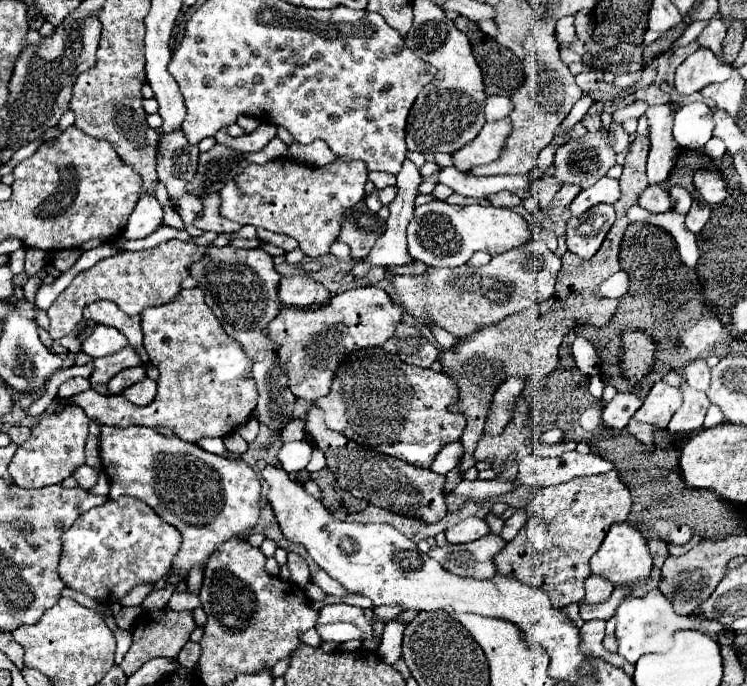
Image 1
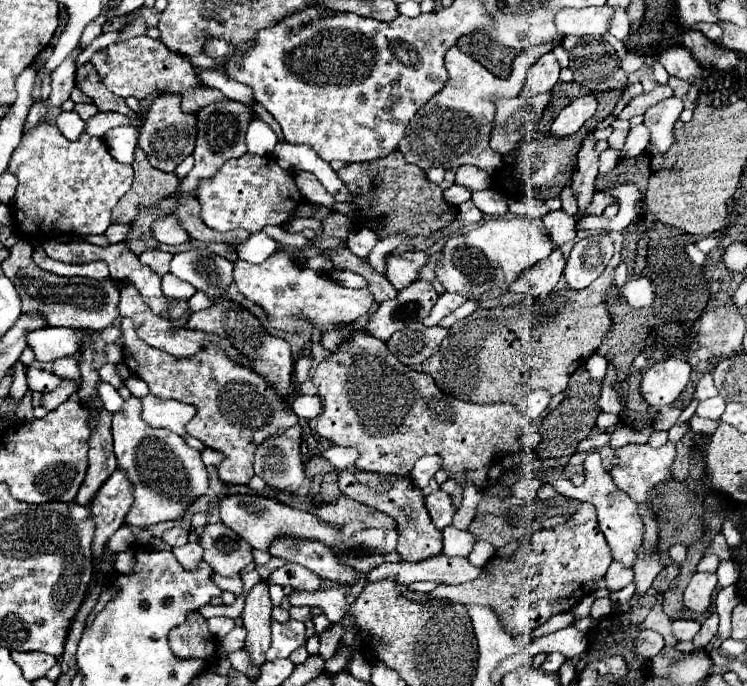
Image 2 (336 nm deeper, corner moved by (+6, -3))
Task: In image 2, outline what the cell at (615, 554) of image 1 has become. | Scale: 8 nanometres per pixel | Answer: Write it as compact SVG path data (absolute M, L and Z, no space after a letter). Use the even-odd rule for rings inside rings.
M593 452L587 456L587 460L585 460L585 484L583 486L573 486L567 478L559 478L551 484L559 494L563 494L567 498L577 498L581 502L593 504L597 508L601 532L605 534L605 538L611 546L613 560L623 562L625 566L633 566L633 562L637 558L637 548L639 548L641 538L643 538L643 522L637 516L637 504L631 498L627 498L623 492L619 492L619 488L615 488L615 482L611 480L611 474L603 468L599 454Z

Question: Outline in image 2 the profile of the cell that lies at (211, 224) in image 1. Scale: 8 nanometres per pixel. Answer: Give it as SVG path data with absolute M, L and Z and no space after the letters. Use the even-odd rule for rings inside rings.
M165 216L165 220L155 220L155 228L151 228L151 234L161 244L183 244L189 242L187 232L171 220L171 216Z

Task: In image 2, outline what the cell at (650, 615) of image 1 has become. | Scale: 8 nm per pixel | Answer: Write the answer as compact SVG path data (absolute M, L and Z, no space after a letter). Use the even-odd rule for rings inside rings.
M675 620L673 622L673 634L679 638L679 650L693 648L691 640L699 632L699 628L701 628L701 622L697 622L697 620Z

